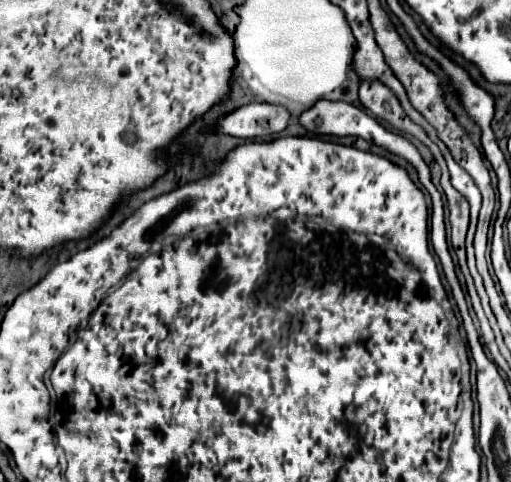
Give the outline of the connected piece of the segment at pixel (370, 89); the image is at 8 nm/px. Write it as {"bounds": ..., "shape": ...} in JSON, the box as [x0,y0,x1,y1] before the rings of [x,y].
{"bounds":[359,80,441,152],"shape":[[[361,80],[361,84],[359,84],[359,100],[369,112],[373,112],[375,118],[383,118],[389,124],[393,124],[397,130],[415,136],[425,146],[429,146],[431,152],[441,152],[437,148],[437,144],[433,144],[427,138],[427,134],[415,122],[411,122],[411,118],[403,112],[399,100],[395,98],[393,90],[387,88],[383,82],[379,82],[379,80]]]}

